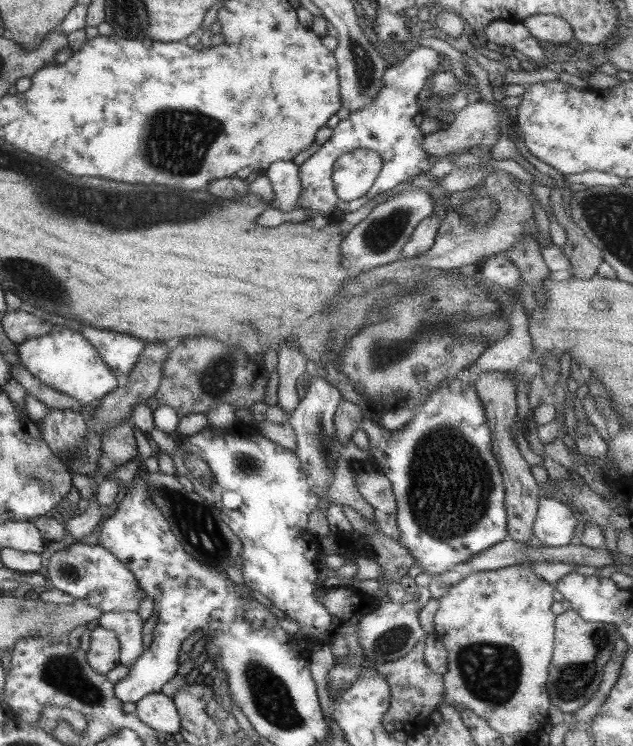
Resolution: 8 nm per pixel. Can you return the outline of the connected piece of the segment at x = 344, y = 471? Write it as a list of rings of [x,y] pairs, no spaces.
[[[340,456],[335,465],[333,482],[327,492],[322,492],[323,496],[318,499],[316,509],[326,511],[331,503],[339,507],[343,504],[343,506],[349,506],[353,511],[359,513],[367,523],[376,525],[373,508],[359,496],[359,492],[355,488],[354,476],[349,471],[350,462]]]

